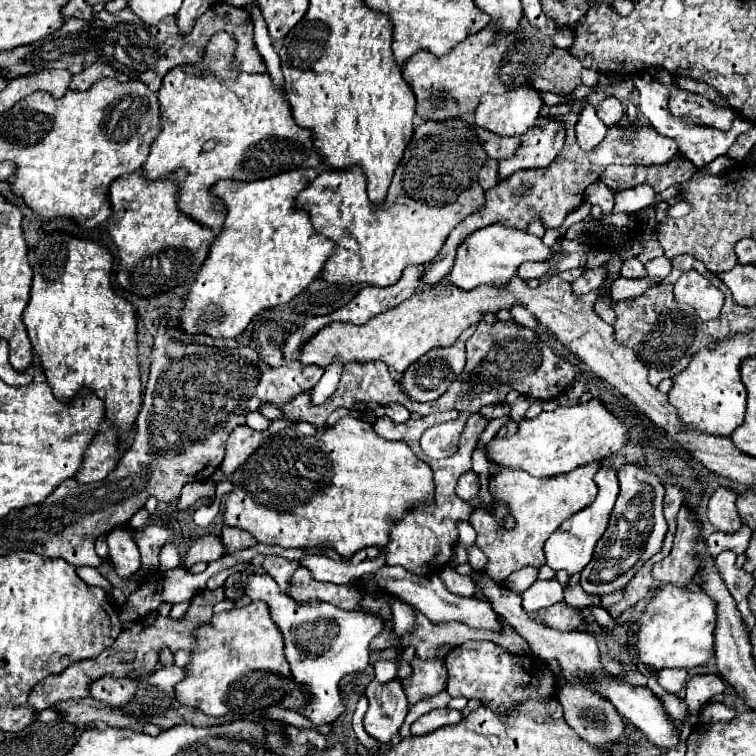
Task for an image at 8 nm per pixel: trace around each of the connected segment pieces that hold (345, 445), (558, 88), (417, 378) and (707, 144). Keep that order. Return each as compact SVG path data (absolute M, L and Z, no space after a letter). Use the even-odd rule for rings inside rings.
M342 417L334 427L328 427L324 433L318 433L318 435L312 435L312 437L298 437L298 435L292 435L290 429L284 429L280 431L278 435L274 435L272 439L266 439L262 447L258 447L248 459L244 465L240 465L234 473L232 473L232 479L258 479L254 481L254 485L250 485L248 481L242 481L234 487L234 491L228 493L226 497L226 513L224 513L224 523L232 525L232 527L240 527L240 529L246 529L250 531L260 543L264 545L280 545L284 549L288 547L318 547L318 545L332 545L342 557L352 557L356 551L364 549L364 547L386 547L388 541L390 541L390 527L402 519L402 515L406 515L410 509L414 507L420 507L420 505L428 505L432 503L434 499L434 479L432 479L432 469L422 461L418 459L412 449L406 445L406 443L400 443L400 441L390 441L390 439L380 439L380 435L376 435L376 431L372 429L372 423L368 421L362 421L358 417Z
M558 49L540 65L538 73L532 79L532 85L538 91L570 95L580 85L580 71L580 61L576 61L574 55L568 55L568 51Z
M474 327L466 329L460 339L448 347L448 349L434 349L428 351L422 359L418 359L414 365L410 365L404 371L404 377L400 381L402 391L416 403L426 403L426 401L436 401L444 391L448 391L448 387L460 377L460 373L464 371L464 363L466 363L466 351L464 351L464 343L466 339L474 333Z
M640 73L640 75L632 75L632 81L636 85L636 89L640 91L640 105L642 107L640 111L648 117L648 121L652 123L652 127L656 131L660 131L660 135L666 135L666 137L672 137L676 139L678 147L680 147L680 153L690 159L696 167L704 167L706 163L714 161L718 155L724 155L734 143L736 139L746 133L750 129L752 123L748 123L748 119L740 119L740 115L736 115L732 127L728 131L720 131L716 127L708 127L708 125L696 125L692 123L690 119L686 117L674 117L670 113L670 107L668 107L668 97L670 97L670 89L666 85L662 85L658 79L654 79L650 73Z

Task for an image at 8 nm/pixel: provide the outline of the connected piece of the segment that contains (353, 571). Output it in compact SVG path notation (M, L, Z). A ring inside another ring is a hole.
M384 549L380 551L380 555L376 559L372 559L372 561L366 559L360 565L336 563L330 557L324 557L324 555L308 555L308 557L302 557L300 563L312 571L316 581L342 585L342 583L356 581L356 579L360 579L364 575L372 575L376 567L382 567L384 565Z

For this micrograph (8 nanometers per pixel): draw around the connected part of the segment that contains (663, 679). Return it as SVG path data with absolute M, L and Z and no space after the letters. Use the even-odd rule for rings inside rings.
M662 669L658 675L658 683L668 691L668 693L680 693L684 689L688 677L682 677L680 669Z

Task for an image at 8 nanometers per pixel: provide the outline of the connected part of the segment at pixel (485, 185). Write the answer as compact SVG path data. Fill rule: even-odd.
M488 159L488 163L480 169L480 185L484 191L496 187L500 183L500 175L498 175L498 161L494 159Z

